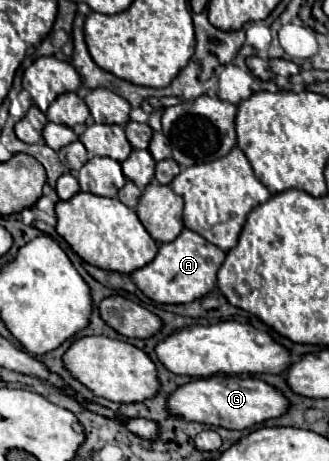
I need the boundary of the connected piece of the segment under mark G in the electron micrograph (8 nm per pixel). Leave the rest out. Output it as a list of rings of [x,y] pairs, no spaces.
[[[215,375],[207,379],[195,379],[179,387],[169,397],[169,411],[173,415],[185,417],[187,421],[199,421],[225,429],[249,429],[269,419],[277,419],[287,413],[289,399],[277,391],[273,385],[255,379],[255,377],[237,377],[237,375]]]

